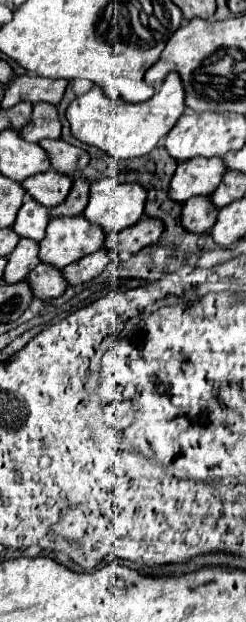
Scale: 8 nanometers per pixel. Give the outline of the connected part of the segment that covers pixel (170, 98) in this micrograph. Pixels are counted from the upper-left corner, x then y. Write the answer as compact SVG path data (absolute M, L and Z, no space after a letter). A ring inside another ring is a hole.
M169 73L159 87L159 91L145 103L123 103L113 101L99 87L93 87L89 93L77 97L65 111L65 117L71 127L71 135L81 143L97 147L107 155L121 159L143 157L153 151L157 143L173 129L181 113L185 111L185 91L181 85L181 77L177 73Z

